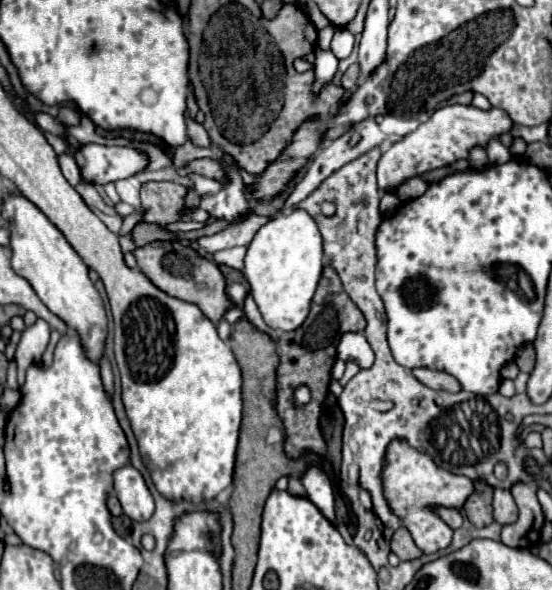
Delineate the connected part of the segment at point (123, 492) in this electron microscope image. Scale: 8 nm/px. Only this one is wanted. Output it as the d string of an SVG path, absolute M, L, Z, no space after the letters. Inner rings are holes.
M125 465L117 469L113 483L115 483L115 495L119 497L123 513L127 517L131 517L133 521L147 521L153 515L155 511L153 495L145 485L143 475L135 467Z

